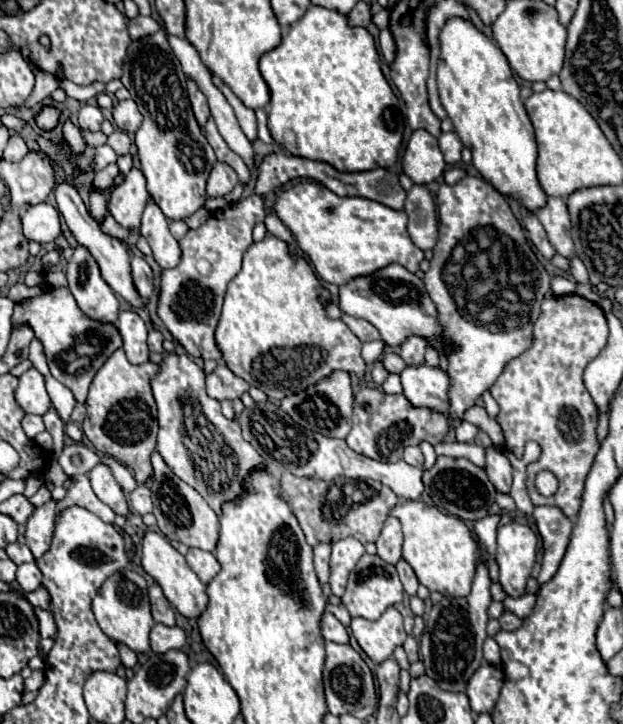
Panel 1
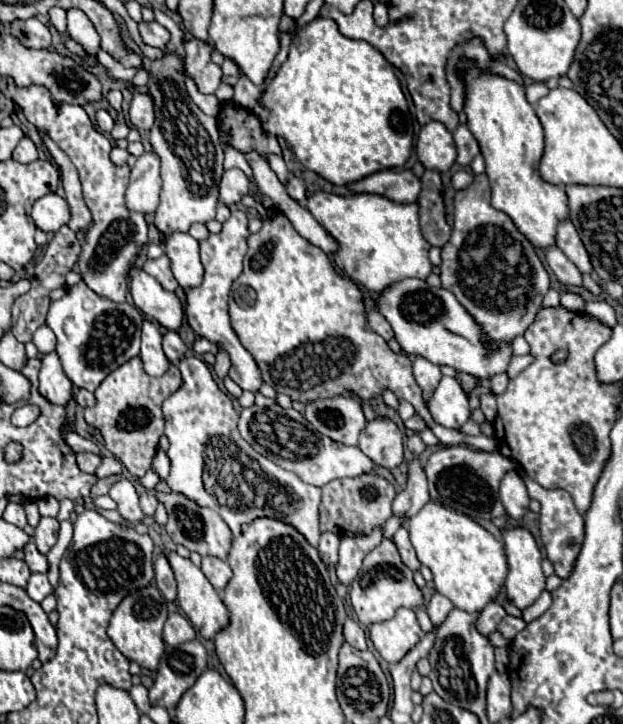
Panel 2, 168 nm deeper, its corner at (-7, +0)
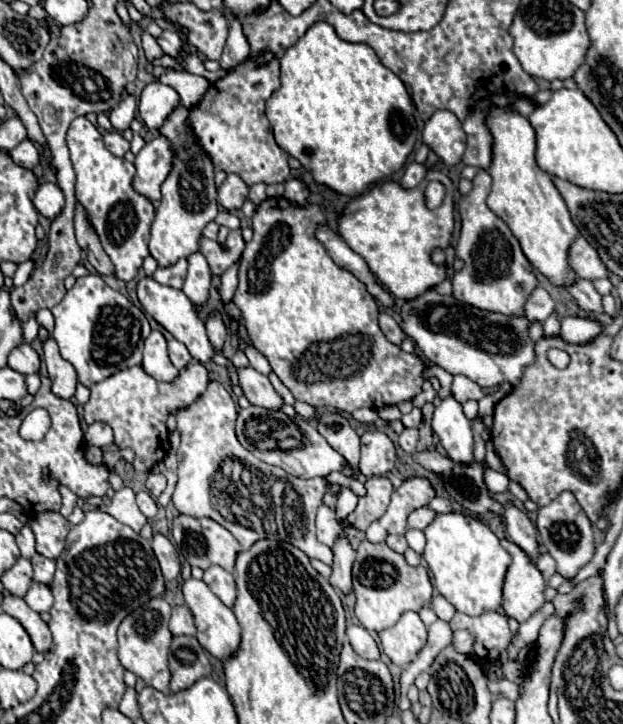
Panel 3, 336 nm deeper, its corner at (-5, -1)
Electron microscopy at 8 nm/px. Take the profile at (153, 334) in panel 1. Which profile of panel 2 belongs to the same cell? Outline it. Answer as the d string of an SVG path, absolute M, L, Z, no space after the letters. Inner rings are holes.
M167 331L163 335L163 351L167 355L167 359L173 363L173 365L179 365L179 361L185 357L187 353L187 345L183 343L183 339L175 333L175 331Z

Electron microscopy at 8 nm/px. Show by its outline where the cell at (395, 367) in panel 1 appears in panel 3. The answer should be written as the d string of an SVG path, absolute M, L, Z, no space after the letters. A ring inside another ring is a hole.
M267 198L267 200L263 200L257 206L257 210L255 210L255 214L253 214L251 220L253 220L253 240L247 242L247 246L245 246L245 250L241 254L241 260L239 260L239 286L237 286L237 292L233 296L233 302L235 302L235 306L241 312L241 318L243 318L243 324L247 328L251 344L269 360L271 370L291 390L291 394L295 396L295 400L307 402L307 404L311 404L315 408L331 408L331 410L341 410L341 412L349 412L349 414L355 412L357 408L379 410L379 408L383 408L387 404L399 404L403 400L413 400L421 392L421 384L423 384L421 370L425 368L425 362L417 354L407 354L399 346L391 344L385 338L385 334L377 326L377 314L379 314L379 310L377 310L375 298L367 292L367 288L365 288L365 284L361 280L357 280L351 272L339 268L329 258L329 254L323 250L323 246L315 238L315 226L325 222L319 206L315 206L315 204L293 206L285 198Z

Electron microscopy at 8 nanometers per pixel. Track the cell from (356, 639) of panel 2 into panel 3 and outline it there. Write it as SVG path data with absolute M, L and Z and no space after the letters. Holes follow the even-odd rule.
M351 624L347 628L347 636L349 642L353 646L353 650L361 656L361 658L379 658L379 648L373 640L373 636L359 624Z

